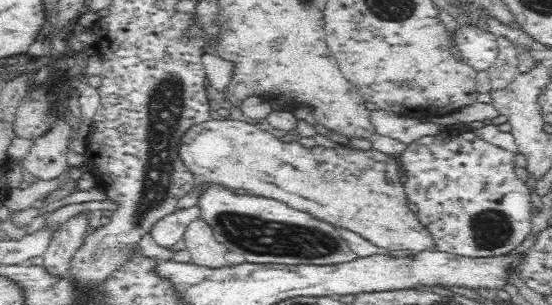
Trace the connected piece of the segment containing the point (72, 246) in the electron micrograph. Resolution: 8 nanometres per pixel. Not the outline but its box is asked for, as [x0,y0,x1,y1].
[40,214,90,276]

